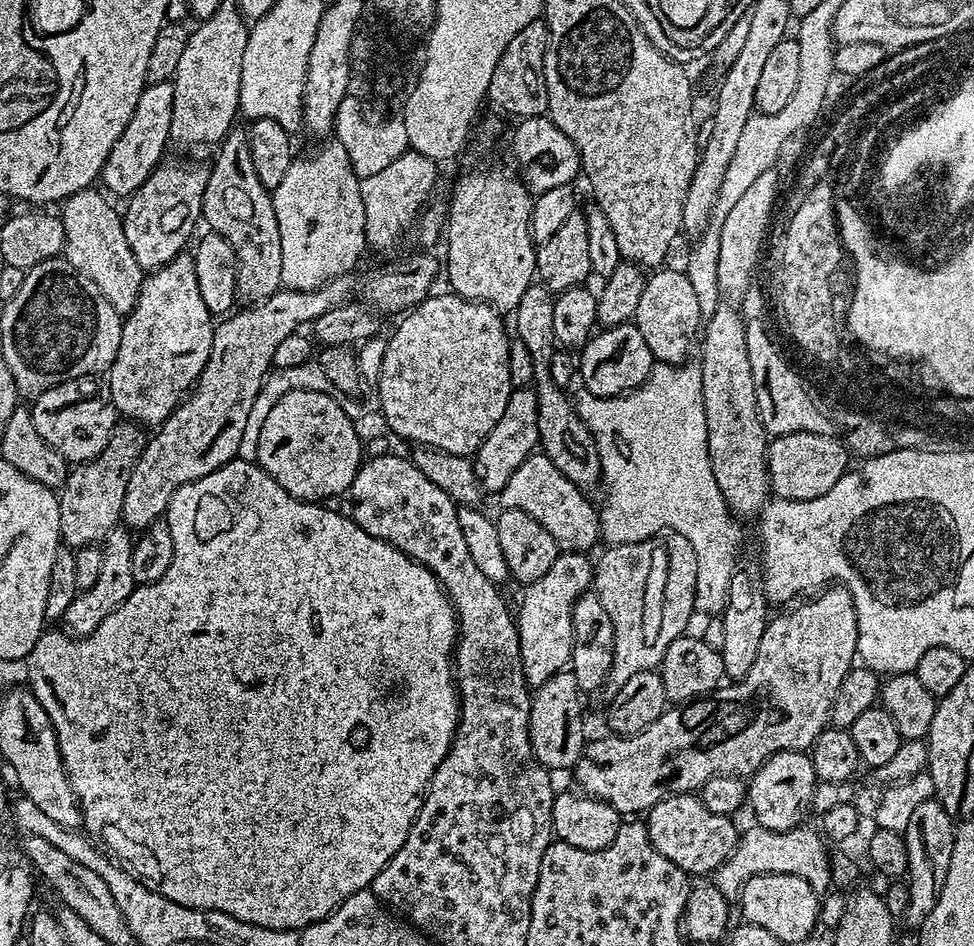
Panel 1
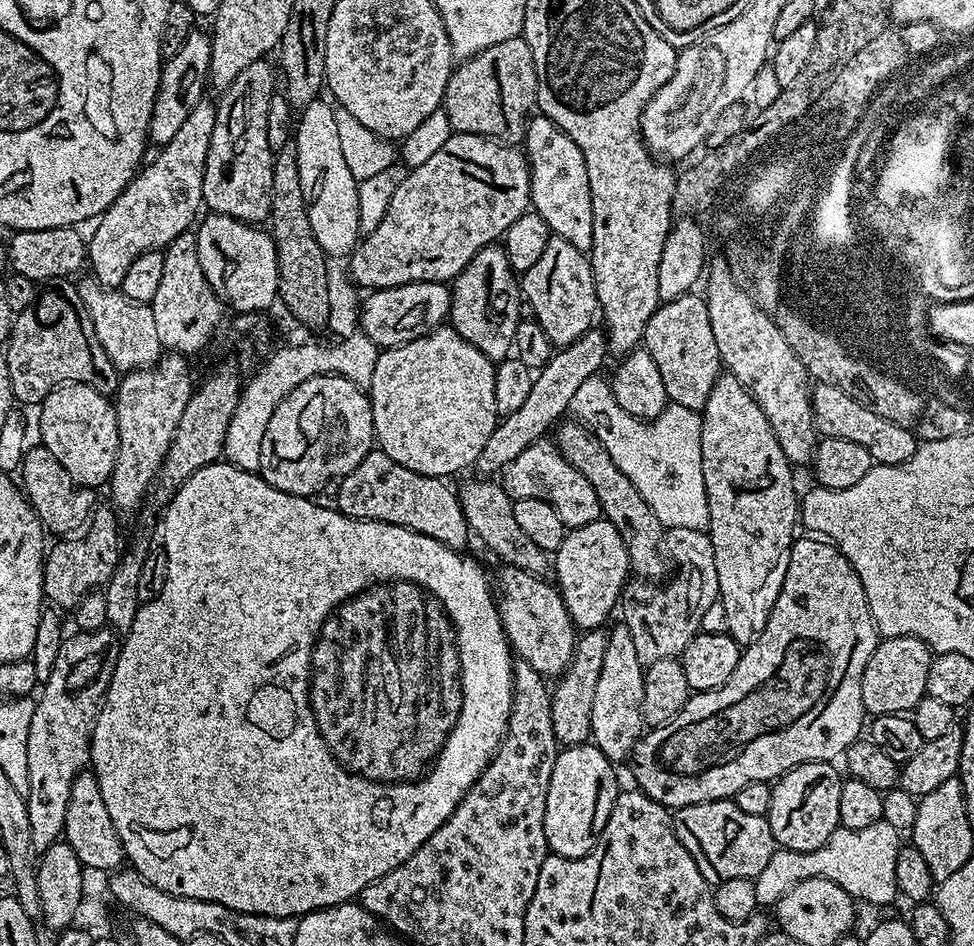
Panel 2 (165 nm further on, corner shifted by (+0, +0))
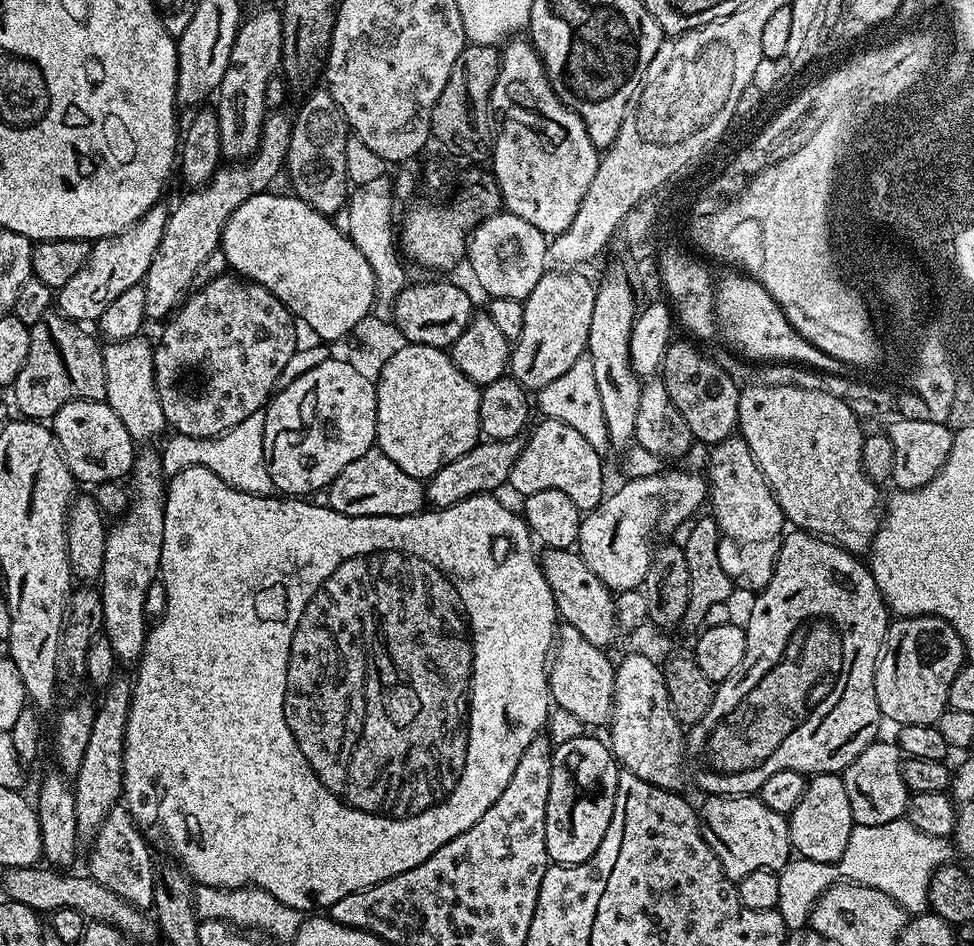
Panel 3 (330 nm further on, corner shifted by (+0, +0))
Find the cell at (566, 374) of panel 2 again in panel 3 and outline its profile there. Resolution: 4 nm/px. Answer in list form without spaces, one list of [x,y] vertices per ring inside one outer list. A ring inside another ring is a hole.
[[[515,436],[509,440],[489,440],[476,443],[462,458],[442,466],[429,477],[425,485],[425,497],[435,508],[448,508],[464,501],[468,497],[493,493],[496,488],[504,486],[509,478],[514,462],[518,462],[518,454],[522,454],[525,437]]]

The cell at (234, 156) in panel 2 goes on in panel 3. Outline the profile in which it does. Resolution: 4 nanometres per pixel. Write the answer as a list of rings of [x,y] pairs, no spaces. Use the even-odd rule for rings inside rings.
[[[264,8],[241,23],[230,50],[230,62],[218,89],[220,105],[214,111],[220,123],[220,155],[240,162],[256,155],[266,115],[266,82],[277,75],[284,58],[284,18],[279,11]]]

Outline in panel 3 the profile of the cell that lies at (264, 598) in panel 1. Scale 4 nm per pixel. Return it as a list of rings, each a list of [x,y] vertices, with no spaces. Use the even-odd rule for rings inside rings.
[[[190,466],[190,467],[189,467],[189,468],[184,468],[184,469],[182,469],[182,470],[181,470],[181,471],[180,471],[180,472],[179,472],[179,473],[178,473],[178,474],[174,474],[174,475],[173,475],[173,476],[172,476],[172,477],[171,477],[171,478],[170,478],[170,479],[169,479],[169,480],[168,480],[168,481],[167,481],[167,484],[166,484],[166,499],[165,499],[165,501],[164,501],[164,529],[163,529],[163,530],[162,530],[162,558],[161,558],[161,559],[160,559],[160,571],[159,571],[159,573],[158,573],[158,580],[159,580],[159,583],[161,583],[161,584],[164,584],[164,585],[165,585],[165,586],[166,586],[166,610],[165,610],[165,611],[164,611],[164,612],[163,612],[163,613],[162,613],[162,614],[161,614],[161,616],[159,616],[159,617],[158,617],[158,619],[157,619],[157,620],[156,620],[156,621],[155,621],[155,623],[153,623],[153,624],[152,624],[152,625],[151,625],[151,627],[149,627],[149,630],[148,630],[148,637],[147,637],[147,638],[146,638],[146,642],[145,642],[145,643],[144,643],[144,652],[143,652],[143,653],[142,653],[142,654],[141,654],[141,656],[140,656],[140,659],[139,659],[139,661],[138,661],[138,667],[140,667],[140,669],[138,669],[138,670],[137,670],[137,672],[134,672],[134,683],[133,683],[133,685],[132,685],[132,705],[131,705],[131,706],[130,706],[130,710],[129,710],[129,711],[128,711],[128,721],[127,721],[127,722],[126,722],[126,738],[125,738],[125,739],[124,739],[124,795],[123,795],[123,797],[122,797],[122,800],[123,800],[123,803],[125,803],[125,804],[127,804],[127,806],[128,806],[128,813],[129,813],[129,814],[131,814],[131,816],[132,816],[132,817],[134,817],[134,818],[135,818],[135,820],[136,820],[136,823],[137,823],[137,825],[139,825],[139,827],[140,827],[140,828],[141,828],[141,829],[144,829],[144,830],[149,830],[149,829],[148,829],[148,828],[152,828],[152,827],[154,827],[154,826],[155,826],[155,824],[156,824],[156,823],[160,823],[160,828],[161,828],[161,830],[162,830],[162,831],[164,831],[164,840],[165,840],[165,842],[166,842],[166,843],[168,843],[168,848],[169,848],[169,850],[170,850],[170,851],[172,851],[172,852],[173,852],[173,854],[174,854],[174,855],[176,855],[176,856],[177,856],[177,857],[176,857],[176,856],[173,856],[173,857],[175,857],[175,859],[176,859],[176,860],[177,860],[177,861],[178,861],[178,863],[179,863],[179,865],[180,865],[180,867],[181,867],[181,868],[183,868],[183,869],[184,869],[184,871],[185,871],[185,872],[187,872],[187,873],[188,873],[188,875],[189,875],[189,876],[191,876],[191,877],[192,877],[192,879],[193,879],[193,881],[195,881],[195,883],[196,883],[196,884],[197,884],[197,885],[201,885],[201,884],[205,884],[205,885],[206,885],[206,886],[214,886],[214,887],[215,887],[215,888],[247,888],[247,887],[249,887],[249,886],[251,886],[251,887],[253,887],[253,888],[261,888],[261,889],[262,889],[262,890],[266,890],[266,891],[267,891],[267,892],[269,892],[269,893],[270,893],[270,894],[274,894],[274,898],[278,898],[278,902],[286,902],[286,906],[290,906],[290,907],[291,907],[291,908],[297,908],[297,910],[298,910],[298,911],[300,911],[300,912],[301,912],[301,914],[312,914],[312,913],[315,913],[315,912],[316,912],[316,911],[317,911],[317,910],[328,910],[328,909],[331,909],[331,906],[332,906],[332,904],[333,904],[333,903],[334,903],[334,902],[338,902],[338,898],[346,898],[346,894],[350,894],[350,893],[351,893],[351,892],[357,892],[357,891],[358,891],[358,890],[362,890],[362,889],[363,889],[363,888],[369,888],[369,887],[370,887],[370,886],[374,886],[374,885],[375,885],[375,884],[377,884],[377,883],[378,883],[378,882],[382,882],[382,881],[383,881],[383,880],[388,880],[388,879],[389,879],[389,878],[390,878],[390,877],[391,877],[391,876],[397,876],[397,875],[398,875],[398,874],[402,874],[402,873],[403,873],[403,872],[405,872],[405,871],[406,871],[406,870],[414,870],[414,866],[418,866],[418,865],[419,865],[419,864],[421,864],[421,863],[422,863],[422,862],[426,862],[426,858],[430,858],[430,854],[434,854],[434,850],[438,850],[438,849],[439,849],[439,848],[441,848],[441,847],[442,847],[442,846],[446,846],[446,842],[450,842],[450,838],[458,838],[458,834],[462,834],[462,833],[463,833],[463,832],[465,832],[465,831],[466,831],[466,830],[470,830],[470,826],[474,826],[474,822],[478,822],[478,818],[482,818],[482,814],[486,814],[486,810],[490,810],[490,806],[494,806],[494,802],[495,802],[495,801],[496,801],[496,799],[498,799],[498,797],[500,797],[500,795],[501,795],[501,794],[502,794],[502,790],[506,790],[506,782],[510,782],[510,774],[514,774],[514,766],[518,766],[518,758],[522,758],[522,754],[526,754],[526,746],[530,746],[530,742],[531,742],[531,741],[532,741],[532,740],[533,740],[533,739],[534,739],[534,738],[535,738],[535,736],[538,736],[538,735],[541,735],[541,733],[543,733],[543,732],[544,732],[544,731],[545,731],[545,729],[544,729],[544,723],[546,723],[546,722],[547,722],[547,720],[548,720],[548,708],[549,708],[549,709],[550,709],[550,697],[549,697],[549,695],[548,695],[548,674],[547,674],[547,671],[546,671],[546,669],[547,669],[547,667],[548,667],[548,665],[549,665],[549,663],[550,663],[550,656],[549,656],[549,653],[551,653],[551,652],[552,652],[552,651],[553,651],[553,648],[554,648],[554,641],[555,641],[555,639],[556,639],[556,634],[557,634],[557,631],[558,631],[558,613],[557,613],[557,611],[556,611],[556,602],[555,602],[555,600],[554,600],[554,594],[553,594],[553,593],[552,593],[552,591],[551,591],[551,590],[550,590],[550,586],[549,586],[549,585],[548,585],[548,583],[547,583],[547,582],[546,582],[546,578],[545,578],[545,577],[544,577],[544,571],[543,571],[543,570],[542,570],[542,569],[540,569],[540,558],[539,558],[539,555],[538,555],[538,548],[537,548],[537,545],[536,545],[536,544],[535,544],[535,543],[534,543],[534,537],[533,537],[533,535],[532,535],[532,531],[531,531],[531,530],[529,530],[529,529],[528,529],[528,523],[526,523],[526,521],[525,521],[525,520],[524,520],[524,517],[523,517],[523,515],[521,515],[521,513],[520,513],[520,512],[519,512],[519,511],[516,511],[516,512],[511,512],[511,510],[510,510],[510,509],[508,509],[508,508],[507,508],[507,506],[506,506],[506,505],[504,505],[504,504],[503,504],[503,502],[502,502],[502,501],[500,501],[500,500],[495,500],[495,498],[496,498],[496,496],[495,496],[495,495],[492,495],[492,494],[485,494],[485,495],[479,495],[479,496],[472,496],[472,497],[468,497],[468,498],[466,498],[466,499],[465,499],[465,500],[464,500],[464,501],[460,501],[460,502],[458,502],[458,503],[457,503],[457,504],[456,504],[456,505],[451,505],[451,506],[449,506],[449,507],[448,507],[448,508],[437,508],[437,509],[435,509],[435,510],[421,510],[421,511],[419,511],[419,512],[417,512],[417,513],[416,513],[416,515],[414,515],[414,516],[347,516],[347,515],[346,515],[346,514],[338,514],[338,513],[337,513],[337,512],[335,512],[335,511],[334,511],[334,510],[333,510],[333,508],[329,508],[329,507],[326,507],[326,508],[323,508],[323,507],[322,507],[322,506],[314,506],[314,505],[312,505],[312,504],[310,504],[310,503],[309,503],[309,501],[308,501],[308,500],[307,500],[307,499],[304,499],[304,498],[277,498],[277,497],[276,497],[276,496],[275,496],[275,495],[270,495],[270,496],[255,496],[255,495],[254,495],[254,494],[250,494],[250,493],[249,493],[249,492],[243,492],[243,491],[242,491],[242,490],[238,490],[238,489],[237,489],[237,488],[235,488],[235,487],[234,487],[234,486],[230,486],[230,485],[229,485],[229,484],[227,484],[227,483],[226,483],[226,482],[222,482],[222,478],[218,478],[218,474],[214,474],[214,473],[213,473],[213,472],[211,472],[211,471],[210,471],[210,470],[206,470],[206,469],[205,469],[205,468],[203,468],[203,467],[202,467],[202,466]]]

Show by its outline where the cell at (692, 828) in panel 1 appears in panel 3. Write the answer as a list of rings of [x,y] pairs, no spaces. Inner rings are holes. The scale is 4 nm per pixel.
[[[709,795],[704,805],[699,805],[700,833],[706,838],[706,846],[714,850],[714,858],[733,882],[739,882],[754,871],[779,873],[788,865],[794,849],[788,833],[785,816],[770,810],[759,795],[714,796]]]

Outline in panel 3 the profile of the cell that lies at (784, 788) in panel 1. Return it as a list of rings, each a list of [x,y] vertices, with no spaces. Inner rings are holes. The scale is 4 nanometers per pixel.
[[[822,772],[813,775],[805,783],[804,793],[787,817],[788,833],[793,849],[803,859],[835,865],[846,854],[846,842],[850,842],[850,834],[854,821],[850,814],[850,798],[846,798],[846,786],[843,775],[834,772]]]

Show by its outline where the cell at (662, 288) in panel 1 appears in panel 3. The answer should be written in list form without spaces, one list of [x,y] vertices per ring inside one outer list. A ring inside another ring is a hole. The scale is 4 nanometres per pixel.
[[[676,338],[668,345],[662,365],[662,379],[666,390],[670,390],[670,402],[674,402],[674,406],[678,406],[678,414],[686,418],[693,441],[711,446],[737,431],[740,388],[710,357],[703,356],[691,344],[691,339],[688,340]]]

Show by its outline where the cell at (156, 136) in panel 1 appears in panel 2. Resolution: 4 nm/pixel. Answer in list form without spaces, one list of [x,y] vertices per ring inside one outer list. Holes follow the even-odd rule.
[[[193,30],[188,33],[186,42],[182,42],[182,50],[178,54],[167,57],[160,70],[160,88],[156,92],[154,110],[148,127],[148,139],[153,145],[163,146],[178,134],[178,129],[186,118],[190,118],[190,110],[199,100],[205,97],[204,84],[209,83],[210,54],[212,53],[212,37],[207,31]]]

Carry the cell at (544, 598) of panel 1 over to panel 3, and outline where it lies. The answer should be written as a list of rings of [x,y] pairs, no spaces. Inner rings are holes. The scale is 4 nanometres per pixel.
[[[661,470],[625,481],[617,492],[609,491],[604,501],[581,519],[578,541],[578,551],[586,566],[590,566],[614,594],[643,585],[654,551],[654,544],[648,541],[648,524],[660,524],[664,538],[671,537],[668,535],[680,527],[683,529],[684,520],[691,521],[708,500],[708,482],[701,473],[699,476],[696,472]]]

